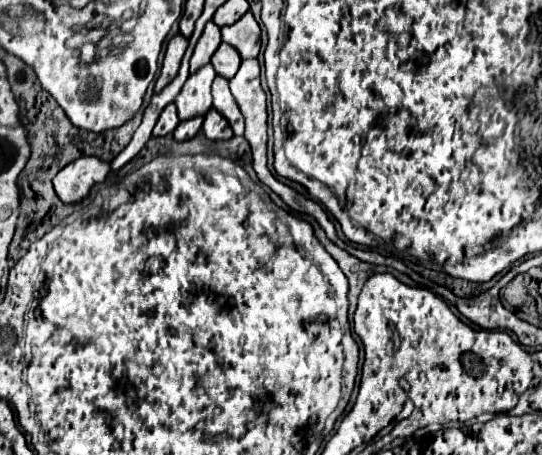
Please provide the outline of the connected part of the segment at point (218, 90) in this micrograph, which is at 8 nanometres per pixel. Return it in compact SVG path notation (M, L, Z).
M217 76L213 80L213 86L211 86L211 94L213 94L213 108L223 114L233 130L235 136L243 136L243 118L241 118L241 112L237 110L237 104L235 104L235 98L229 90L229 82L221 76Z

